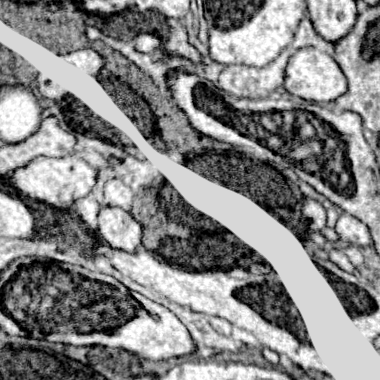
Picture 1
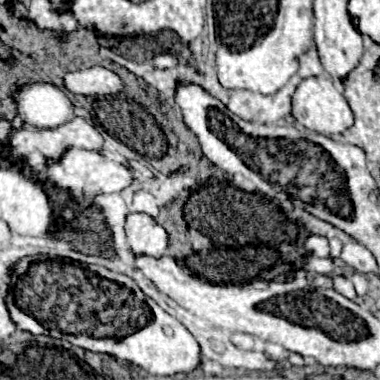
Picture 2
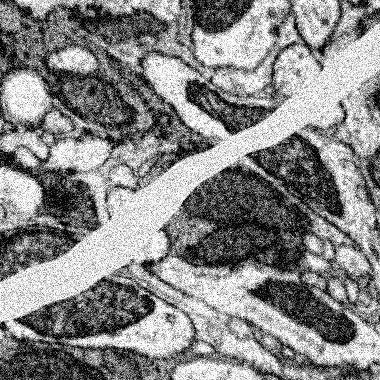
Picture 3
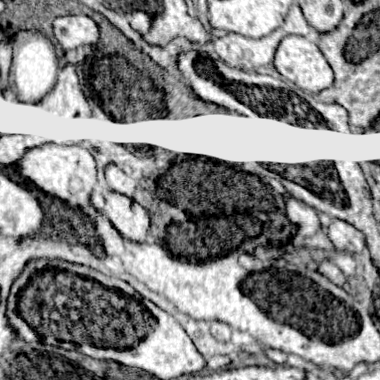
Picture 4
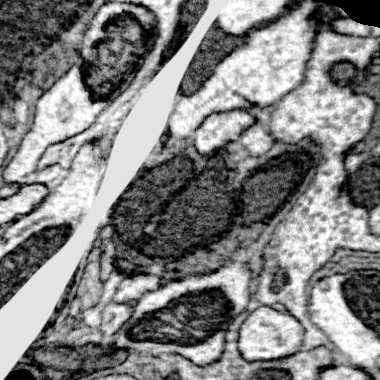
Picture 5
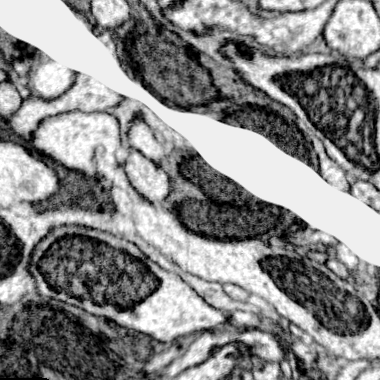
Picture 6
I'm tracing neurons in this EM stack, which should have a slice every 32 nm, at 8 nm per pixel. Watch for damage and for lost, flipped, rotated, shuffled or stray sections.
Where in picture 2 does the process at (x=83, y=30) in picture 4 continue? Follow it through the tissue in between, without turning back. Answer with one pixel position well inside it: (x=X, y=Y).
(x=91, y=83)

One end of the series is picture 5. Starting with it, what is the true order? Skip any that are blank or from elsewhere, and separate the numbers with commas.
5, 6, 4, 1, 2, 3

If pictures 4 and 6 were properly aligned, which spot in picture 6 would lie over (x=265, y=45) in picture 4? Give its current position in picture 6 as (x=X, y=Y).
(x=317, y=17)

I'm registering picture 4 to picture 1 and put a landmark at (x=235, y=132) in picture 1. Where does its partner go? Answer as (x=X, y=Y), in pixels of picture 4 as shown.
(x=232, y=98)

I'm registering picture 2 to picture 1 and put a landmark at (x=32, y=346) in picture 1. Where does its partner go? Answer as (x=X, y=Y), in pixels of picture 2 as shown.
(x=56, y=345)

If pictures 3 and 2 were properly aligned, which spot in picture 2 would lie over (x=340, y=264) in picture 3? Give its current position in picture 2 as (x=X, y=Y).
(x=347, y=262)

